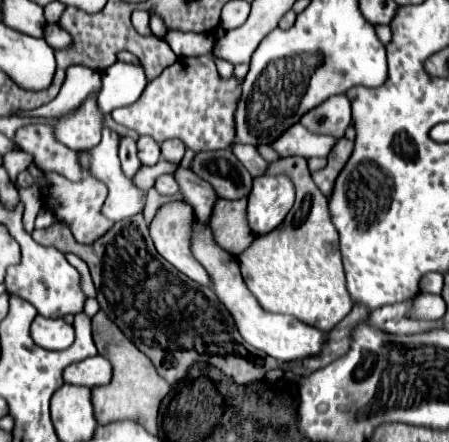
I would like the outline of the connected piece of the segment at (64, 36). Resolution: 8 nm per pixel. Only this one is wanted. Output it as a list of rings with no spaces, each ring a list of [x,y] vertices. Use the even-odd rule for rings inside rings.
[[[49,23],[45,27],[45,39],[47,39],[47,43],[55,51],[61,51],[61,49],[69,49],[71,47],[71,35],[65,29],[61,29],[59,25],[51,25]]]

